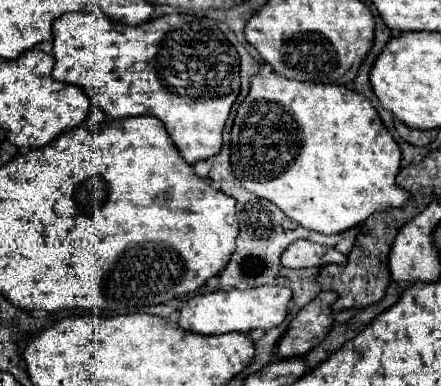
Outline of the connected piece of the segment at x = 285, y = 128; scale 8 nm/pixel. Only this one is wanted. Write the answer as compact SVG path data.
M270 73L268 77L254 75L252 81L250 81L250 93L244 99L244 103L238 107L238 113L236 113L236 119L234 119L234 127L232 127L232 173L238 179L238 183L242 187L246 187L248 191L256 193L258 197L268 199L274 205L278 205L288 217L292 217L302 227L306 227L310 231L324 233L324 235L344 233L344 231L348 231L348 229L352 229L356 225L364 223L372 213L386 211L386 209L392 209L392 207L402 207L408 201L410 193L396 185L396 175L400 171L400 161L402 161L400 147L394 141L394 137L388 133L388 129L382 125L382 119L380 119L378 111L372 107L372 103L368 101L368 97L364 97L358 91L350 91L344 85L302 83L302 81L286 79L286 77L278 75L278 73Z

